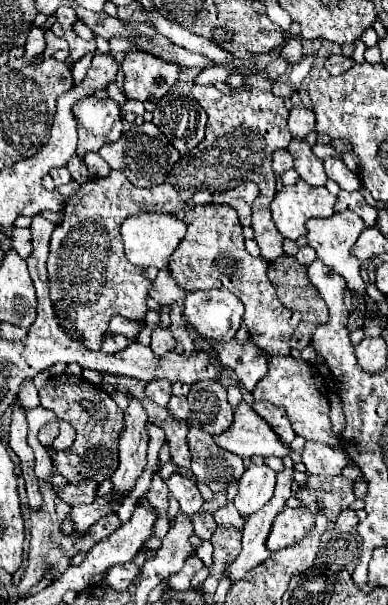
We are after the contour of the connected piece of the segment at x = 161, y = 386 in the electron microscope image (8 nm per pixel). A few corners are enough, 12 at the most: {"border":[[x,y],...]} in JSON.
{"border":[[152,380],[146,394],[152,402],[166,406],[172,392],[168,380]]}

